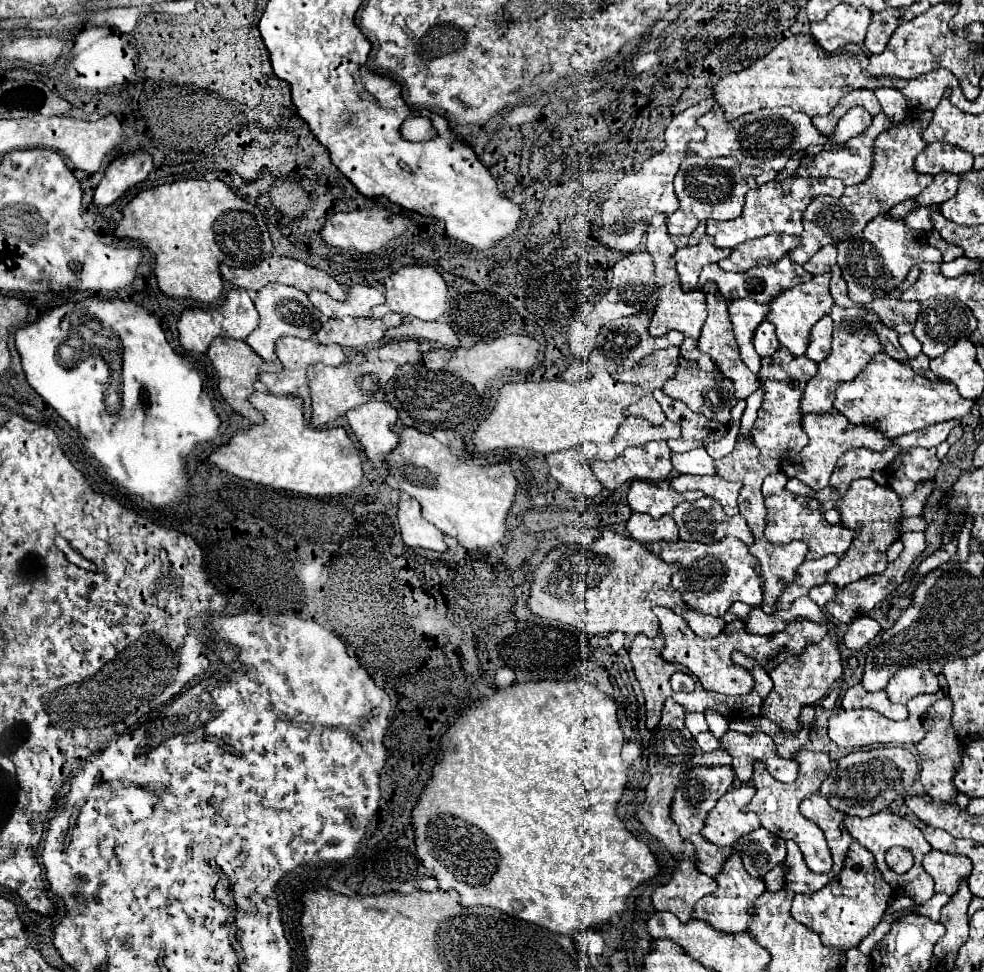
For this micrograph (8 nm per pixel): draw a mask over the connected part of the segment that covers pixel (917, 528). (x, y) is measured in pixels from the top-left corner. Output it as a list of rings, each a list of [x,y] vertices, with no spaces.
[[[921,516],[915,518],[905,518],[901,524],[901,532],[923,532],[927,528],[925,520]]]

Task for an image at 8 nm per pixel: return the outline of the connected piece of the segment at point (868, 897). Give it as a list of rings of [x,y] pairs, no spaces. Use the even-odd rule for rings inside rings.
[[[853,842],[841,874],[813,894],[797,894],[793,898],[791,916],[809,930],[817,932],[823,944],[835,946],[839,950],[851,950],[881,922],[891,894],[893,890],[883,880],[881,872],[877,872],[871,852]]]

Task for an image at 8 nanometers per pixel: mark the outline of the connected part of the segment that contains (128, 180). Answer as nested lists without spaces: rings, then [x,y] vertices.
[[[133,152],[121,158],[115,158],[107,170],[99,186],[95,188],[95,206],[111,206],[125,190],[143,182],[153,168],[153,160],[147,152]]]

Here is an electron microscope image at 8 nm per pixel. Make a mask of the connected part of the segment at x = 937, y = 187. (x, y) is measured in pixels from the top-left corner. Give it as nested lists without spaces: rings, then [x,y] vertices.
[[[937,174],[935,180],[915,198],[919,202],[919,206],[929,206],[935,202],[945,202],[951,196],[955,196],[957,192],[957,184],[959,184],[959,176],[953,174]]]

